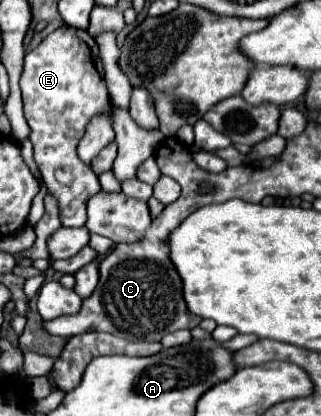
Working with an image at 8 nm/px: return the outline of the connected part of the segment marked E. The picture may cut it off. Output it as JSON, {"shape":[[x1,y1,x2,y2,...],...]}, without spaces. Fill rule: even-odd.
{"shape":[[60,27,50,33,36,49,24,57,24,73,20,79,24,117,30,127,30,141,34,145,34,161,46,181,48,191,60,199,60,221,64,227,82,227,86,223,86,203,100,191,98,175,80,163,76,147,92,117,104,115,110,109,110,97,104,83,104,65,98,55,98,45,88,31,74,27]]}

